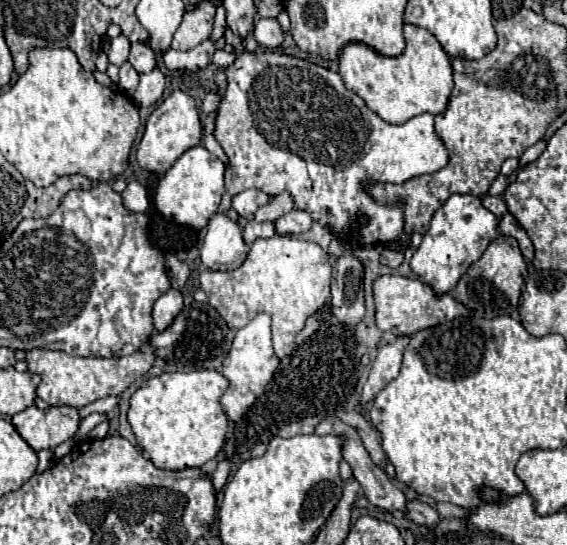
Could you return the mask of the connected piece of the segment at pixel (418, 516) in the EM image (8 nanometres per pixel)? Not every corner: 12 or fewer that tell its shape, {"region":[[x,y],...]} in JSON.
{"region":[[408,501],[406,517],[434,527],[438,511],[426,501]]}

